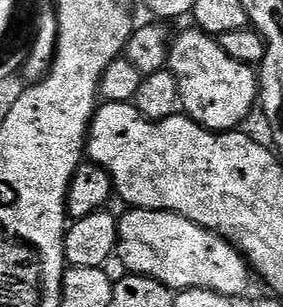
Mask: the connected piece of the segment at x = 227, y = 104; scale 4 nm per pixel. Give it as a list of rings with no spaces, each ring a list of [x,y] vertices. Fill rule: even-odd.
[[[190,28],[169,46],[169,71],[179,92],[178,105],[186,117],[205,130],[234,131],[256,109],[257,74],[248,63],[233,60],[212,35]]]

